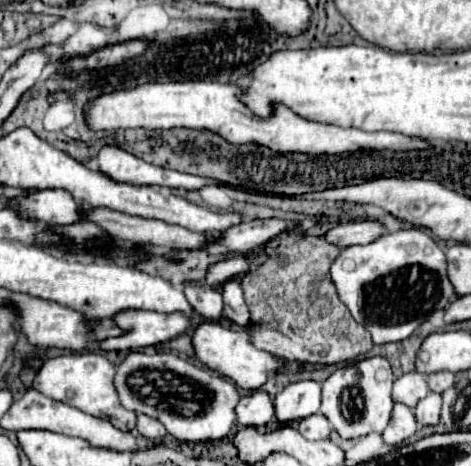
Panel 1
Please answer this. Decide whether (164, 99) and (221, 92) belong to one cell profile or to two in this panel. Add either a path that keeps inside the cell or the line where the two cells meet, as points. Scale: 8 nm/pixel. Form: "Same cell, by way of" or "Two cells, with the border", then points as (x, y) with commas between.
Same cell, by way of (201, 93)

